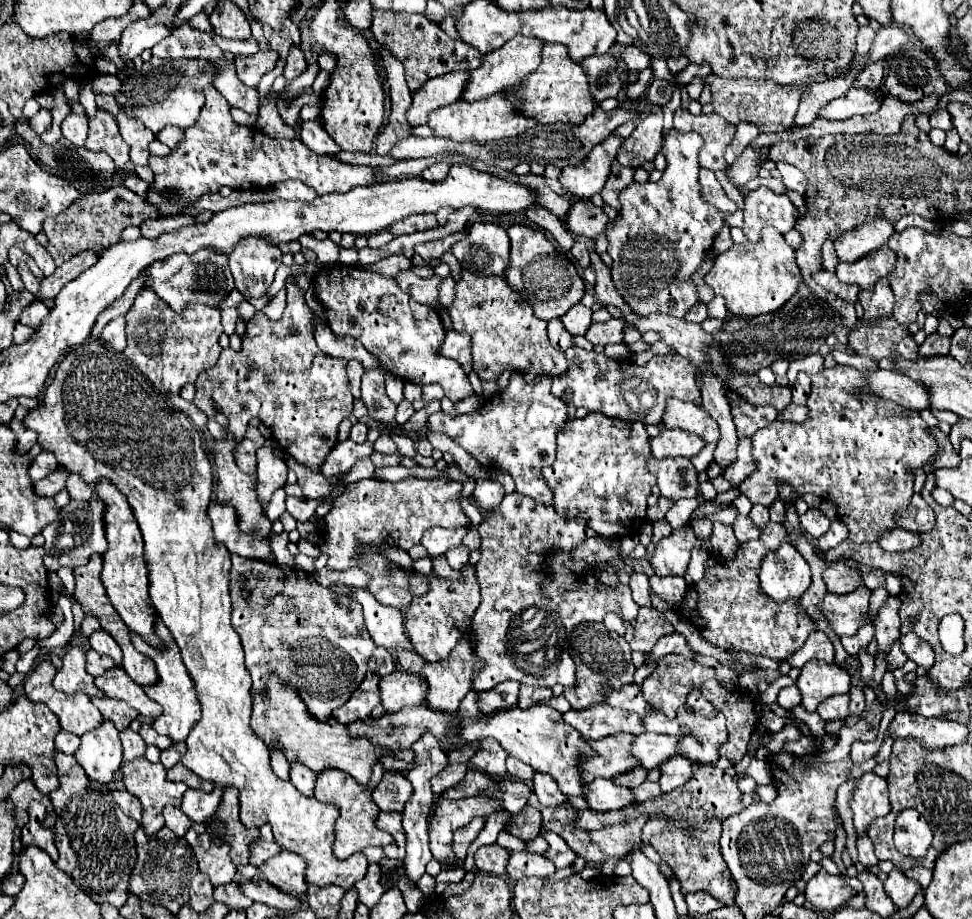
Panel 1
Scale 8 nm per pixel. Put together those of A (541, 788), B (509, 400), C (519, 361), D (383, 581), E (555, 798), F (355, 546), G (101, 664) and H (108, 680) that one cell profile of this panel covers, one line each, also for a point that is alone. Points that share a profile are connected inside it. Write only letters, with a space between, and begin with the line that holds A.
A E
B
C
D F
G
H

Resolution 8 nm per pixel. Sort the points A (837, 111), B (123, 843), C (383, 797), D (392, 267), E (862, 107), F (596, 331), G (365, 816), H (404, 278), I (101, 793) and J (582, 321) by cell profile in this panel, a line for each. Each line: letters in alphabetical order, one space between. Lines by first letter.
A E
B I
C
D
F
G
H
J

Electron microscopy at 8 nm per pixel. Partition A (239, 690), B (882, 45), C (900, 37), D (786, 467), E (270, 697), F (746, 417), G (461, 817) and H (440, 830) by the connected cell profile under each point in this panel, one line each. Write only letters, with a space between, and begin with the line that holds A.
A
B C
D
E
F
G H

